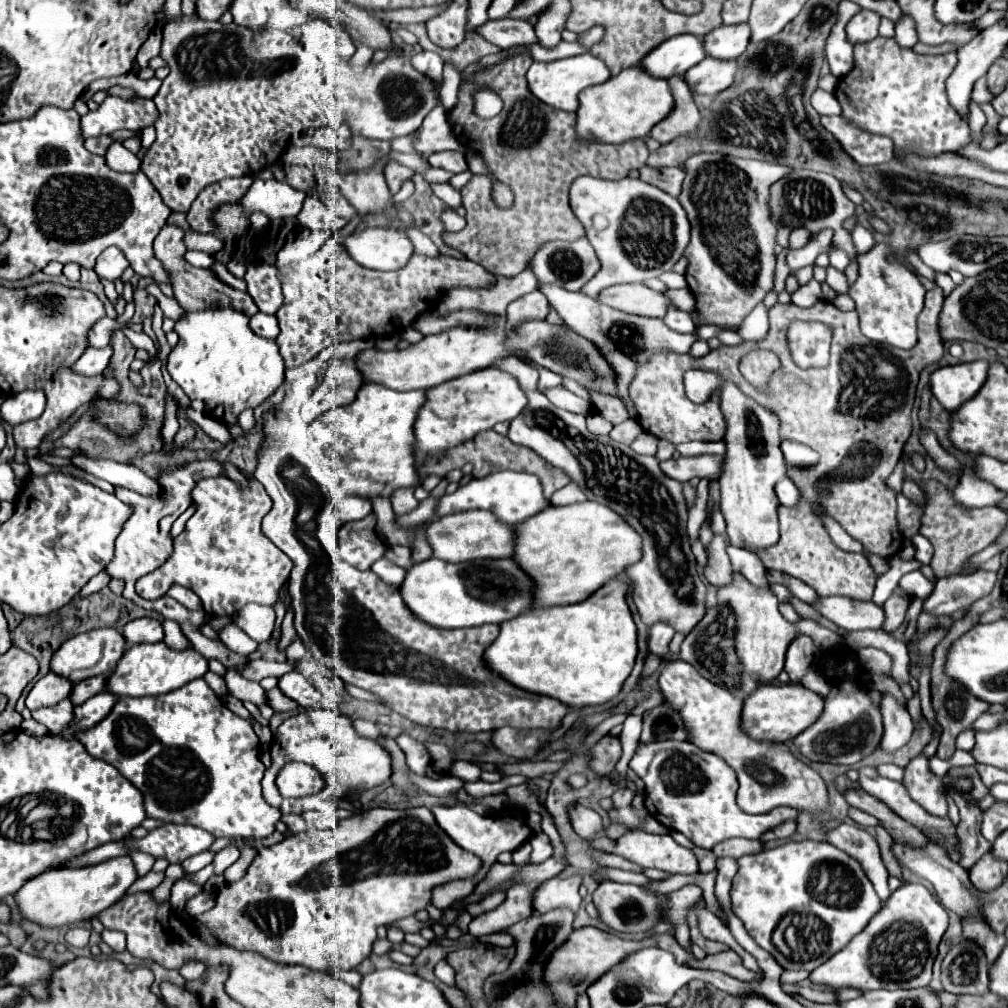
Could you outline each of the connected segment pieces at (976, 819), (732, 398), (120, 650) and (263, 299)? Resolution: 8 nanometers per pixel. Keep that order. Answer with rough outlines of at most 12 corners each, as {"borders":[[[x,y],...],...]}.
{"borders":[[[950,794],[960,810],[960,866],[970,870],[990,842],[982,836],[982,810]],[[714,372],[684,374],[696,404],[720,392],[728,424],[720,510],[728,542],[780,538],[778,418]],[[120,630],[66,640],[50,666],[76,684],[108,676],[124,652]],[[248,264],[248,294],[264,314],[282,306],[276,266]]]}

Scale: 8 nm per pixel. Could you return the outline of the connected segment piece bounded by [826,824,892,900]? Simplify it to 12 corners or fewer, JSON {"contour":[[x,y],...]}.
{"contour":[[854,824],[826,834],[826,842],[862,866],[882,900],[888,872],[874,836]]}

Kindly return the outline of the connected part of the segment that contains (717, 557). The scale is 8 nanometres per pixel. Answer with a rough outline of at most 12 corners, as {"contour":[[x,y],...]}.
{"contour":[[714,534],[704,576],[712,586],[732,582],[726,538]]}

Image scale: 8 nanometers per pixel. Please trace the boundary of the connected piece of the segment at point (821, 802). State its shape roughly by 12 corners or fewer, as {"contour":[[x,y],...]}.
{"contour":[[684,660],[658,678],[688,742],[738,774],[738,806],[820,812],[826,784],[742,730],[742,700]]}

